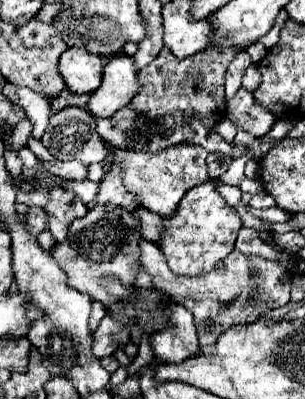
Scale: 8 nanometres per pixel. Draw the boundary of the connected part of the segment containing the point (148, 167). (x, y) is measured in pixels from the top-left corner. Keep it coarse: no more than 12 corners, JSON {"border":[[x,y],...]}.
{"border":[[122,151],[124,185],[160,217],[206,183],[208,151]]}

